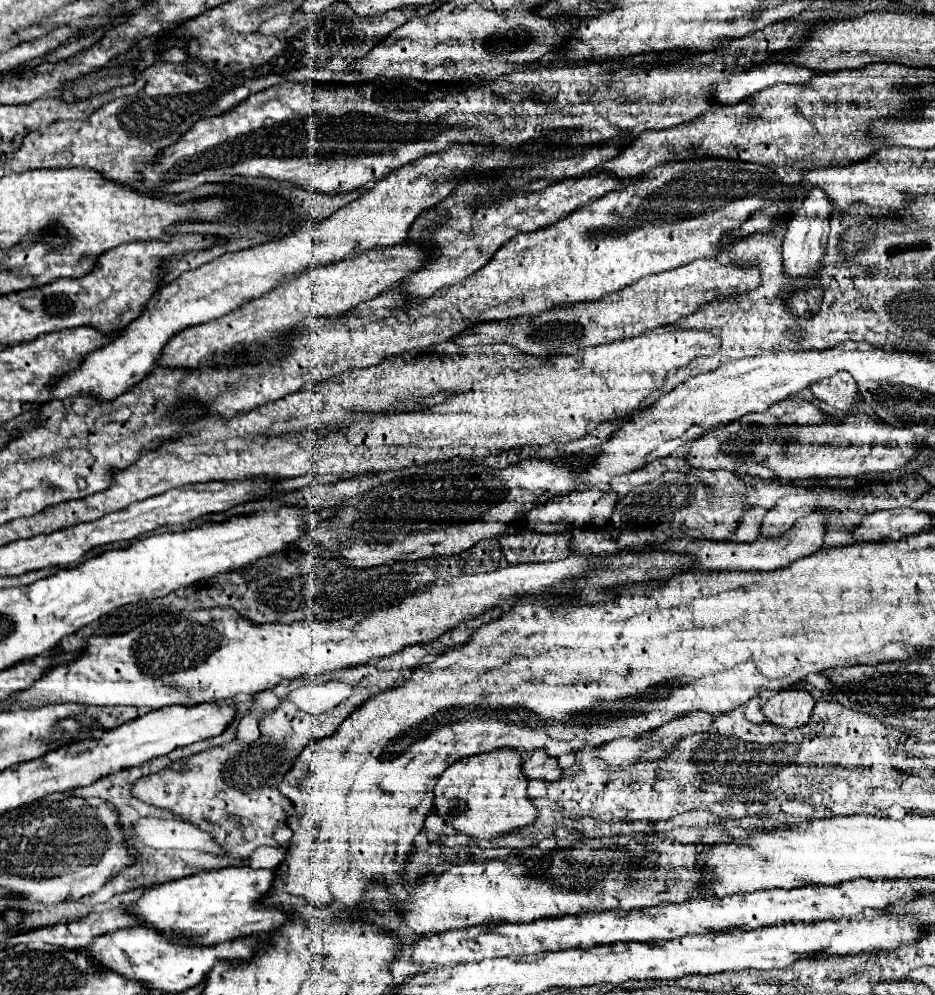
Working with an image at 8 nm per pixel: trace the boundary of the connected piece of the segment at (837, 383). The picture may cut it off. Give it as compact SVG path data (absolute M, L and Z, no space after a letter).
M839 372L829 380L821 380L821 384L813 384L811 392L817 400L825 402L841 414L849 414L853 410L853 402L859 398L857 384L847 372Z

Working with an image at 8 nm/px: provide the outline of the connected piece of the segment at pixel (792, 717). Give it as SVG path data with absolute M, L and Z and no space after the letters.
M781 690L763 704L763 712L771 724L785 728L799 728L809 722L813 710L813 696L805 690Z

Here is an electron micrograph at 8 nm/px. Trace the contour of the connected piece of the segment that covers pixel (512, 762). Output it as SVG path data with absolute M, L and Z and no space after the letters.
M501 750L485 756L469 756L451 764L435 786L435 812L453 830L479 840L493 840L509 832L529 826L537 818L537 810L525 796L527 780L521 776L521 756Z

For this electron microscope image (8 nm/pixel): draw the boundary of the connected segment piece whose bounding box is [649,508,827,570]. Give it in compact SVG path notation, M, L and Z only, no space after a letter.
M825 508L813 510L813 514L797 520L793 528L785 534L781 534L775 540L757 540L753 544L735 544L735 542L709 542L709 540L689 540L689 538L675 538L667 540L665 544L651 544L649 548L659 548L659 550L669 550L669 552L689 552L697 564L695 568L699 570L777 570L785 568L791 562L811 556L819 548L825 546L825 528L827 528L827 518L825 518Z

